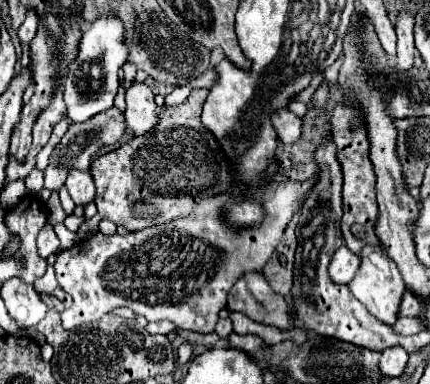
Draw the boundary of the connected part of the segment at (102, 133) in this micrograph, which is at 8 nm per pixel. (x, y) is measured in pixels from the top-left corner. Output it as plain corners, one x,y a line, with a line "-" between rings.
115,105
107,111
97,113
97,117
91,117
89,121
81,123
81,125
69,125
67,133
61,137
61,141
55,145
51,157
49,157
49,167
45,169
45,187
53,191
53,171
59,171
59,179
63,181
63,177
67,179
71,169
83,169
87,171
91,165
91,157
105,145
113,145
117,143
125,133
125,115
121,109
117,109

